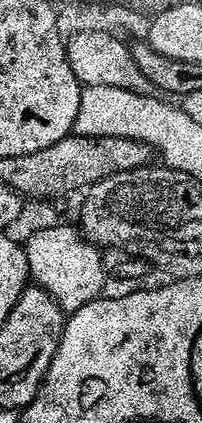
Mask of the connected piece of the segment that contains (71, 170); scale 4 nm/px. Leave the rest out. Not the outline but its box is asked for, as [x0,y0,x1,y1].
[36,135,152,203]

